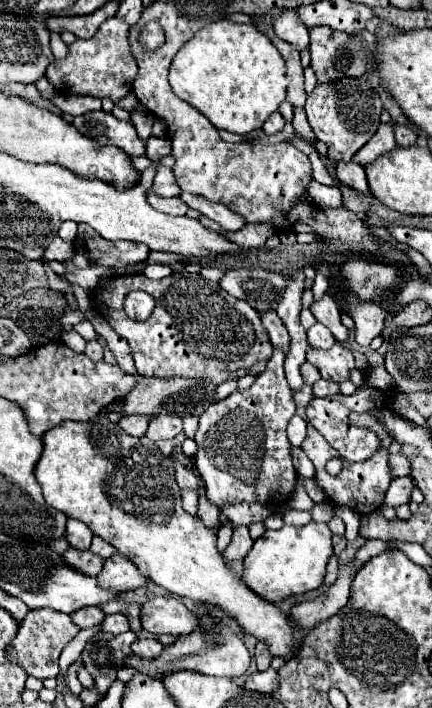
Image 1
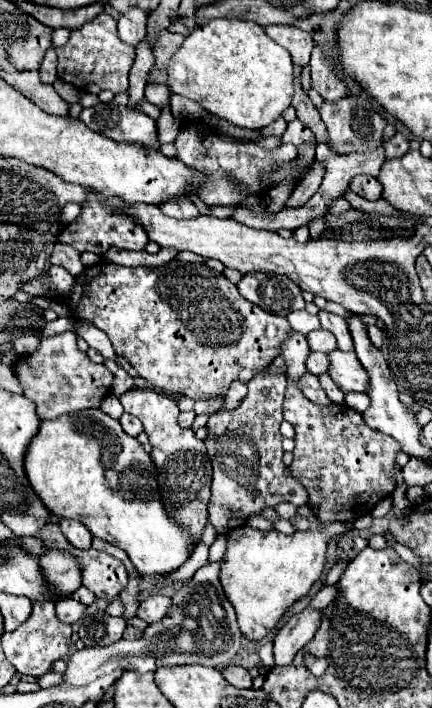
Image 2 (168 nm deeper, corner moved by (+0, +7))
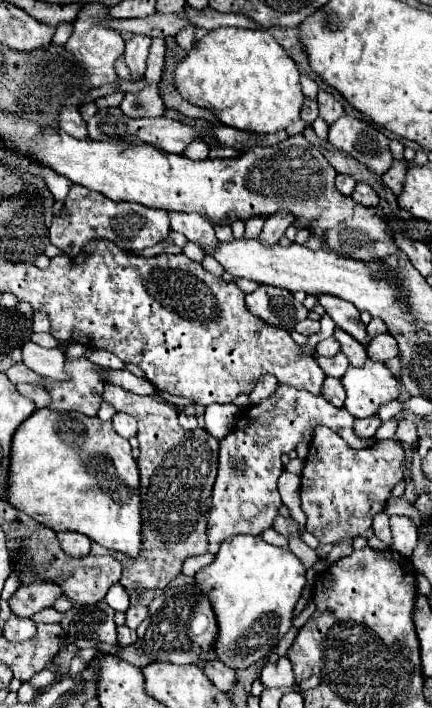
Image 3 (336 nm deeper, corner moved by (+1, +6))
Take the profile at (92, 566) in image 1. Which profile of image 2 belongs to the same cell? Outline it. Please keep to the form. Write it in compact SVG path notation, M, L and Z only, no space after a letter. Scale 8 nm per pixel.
M47 550L41 556L41 570L45 572L49 584L63 596L75 592L81 586L81 566L67 550Z

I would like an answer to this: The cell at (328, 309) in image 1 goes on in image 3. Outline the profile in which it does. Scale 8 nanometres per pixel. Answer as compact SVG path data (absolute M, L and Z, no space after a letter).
M334 329L334 339L340 341L342 351L346 353L346 357L350 359L350 363L352 363L354 367L362 367L362 365L366 363L368 355L366 355L366 347L364 347L362 343L354 341L354 337L350 337L350 335L348 335L346 331L342 331L342 329Z

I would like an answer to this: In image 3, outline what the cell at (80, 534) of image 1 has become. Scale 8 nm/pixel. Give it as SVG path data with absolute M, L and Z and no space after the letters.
M58 533L60 547L66 549L70 557L86 557L90 553L90 539L82 533Z

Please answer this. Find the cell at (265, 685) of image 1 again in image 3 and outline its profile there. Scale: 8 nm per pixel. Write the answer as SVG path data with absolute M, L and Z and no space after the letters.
M204 661L202 671L206 673L206 677L210 677L210 681L220 689L220 691L228 691L234 687L234 679L236 679L236 671L228 669L226 665L222 665L220 661Z

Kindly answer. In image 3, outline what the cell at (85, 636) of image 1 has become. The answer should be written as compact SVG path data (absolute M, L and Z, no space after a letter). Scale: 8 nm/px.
M112 585L112 589L108 591L106 599L104 599L114 611L126 611L130 607L130 601L128 601L128 593L122 585Z

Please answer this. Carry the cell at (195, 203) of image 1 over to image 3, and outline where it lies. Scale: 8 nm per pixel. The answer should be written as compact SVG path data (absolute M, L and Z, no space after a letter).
M338 175L338 177L336 177L336 187L340 189L340 193L352 195L352 191L354 191L354 187L356 187L356 181L354 181L352 177L348 177L348 175Z

